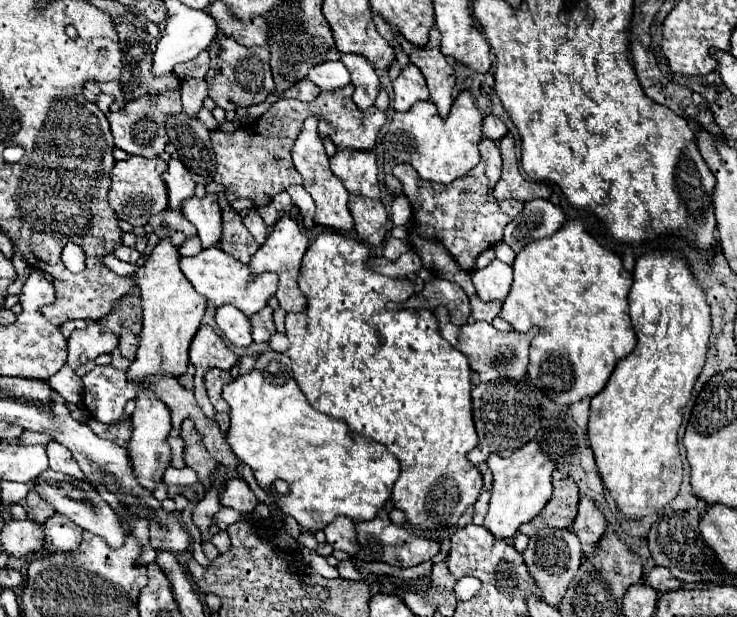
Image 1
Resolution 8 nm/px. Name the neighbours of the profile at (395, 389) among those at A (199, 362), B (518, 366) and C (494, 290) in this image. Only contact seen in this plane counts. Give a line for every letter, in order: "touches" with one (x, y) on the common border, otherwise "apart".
A: apart
B: touches (450, 343)
C: apart

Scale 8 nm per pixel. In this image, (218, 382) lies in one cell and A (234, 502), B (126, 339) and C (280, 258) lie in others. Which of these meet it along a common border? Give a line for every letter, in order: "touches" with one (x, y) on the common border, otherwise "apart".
A: apart
B: apart
C: apart

